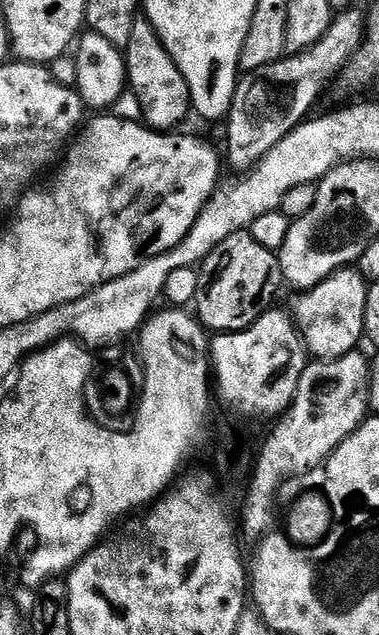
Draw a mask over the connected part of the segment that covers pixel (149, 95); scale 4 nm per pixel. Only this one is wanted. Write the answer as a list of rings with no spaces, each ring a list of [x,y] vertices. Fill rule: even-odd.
[[[134,24],[129,40],[124,46],[123,56],[126,82],[130,88],[134,87],[140,101],[146,103],[143,118],[146,126],[158,132],[174,130],[172,128],[189,113],[191,102],[188,89],[177,65],[170,59],[169,53],[148,24]]]

